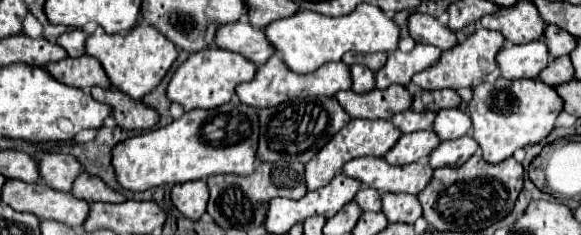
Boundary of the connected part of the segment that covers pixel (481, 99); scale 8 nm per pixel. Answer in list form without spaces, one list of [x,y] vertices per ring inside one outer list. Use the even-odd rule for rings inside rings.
[[[495,79],[493,83],[479,83],[473,87],[473,99],[469,103],[473,131],[471,137],[479,143],[483,159],[489,163],[501,163],[513,155],[515,149],[539,143],[555,127],[555,119],[563,109],[563,99],[557,91],[537,79]]]

